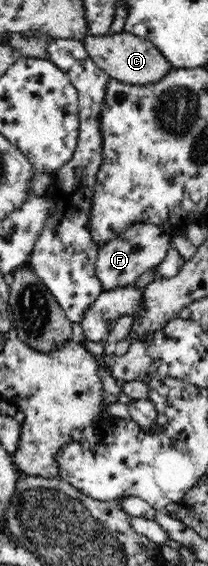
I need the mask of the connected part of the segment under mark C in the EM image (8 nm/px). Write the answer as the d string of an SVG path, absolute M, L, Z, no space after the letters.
M124 30L102 36L90 34L82 40L82 43L92 61L99 65L104 72L107 72L110 78L124 84L148 86L149 84L158 83L160 79L164 79L164 76L167 76L168 72L171 72L172 68L174 68L151 41Z

